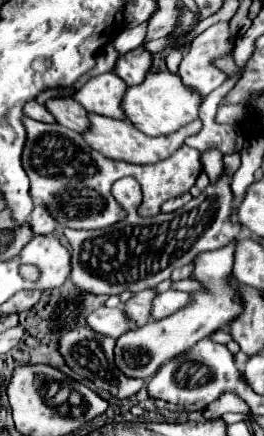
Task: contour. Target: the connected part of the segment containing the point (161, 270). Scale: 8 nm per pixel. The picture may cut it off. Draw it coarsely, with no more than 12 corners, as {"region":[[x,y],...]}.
{"region":[[221,174],[169,214],[65,228],[83,292],[137,294],[239,234]]}

